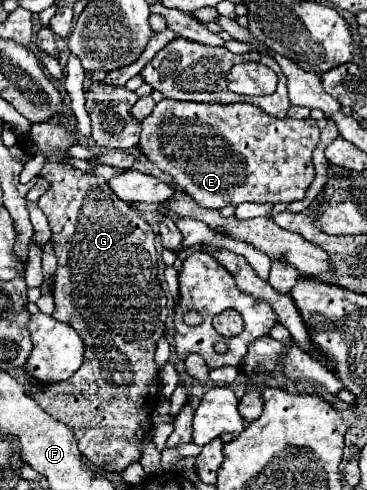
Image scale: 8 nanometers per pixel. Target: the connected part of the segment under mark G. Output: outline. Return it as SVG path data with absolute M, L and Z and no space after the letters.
M60 118L32 124L20 138L20 144L31 155L44 154L46 162L40 170L40 178L50 182L50 188L38 200L38 208L50 222L52 242L58 260L52 296L56 300L54 318L66 322L80 334L84 342L84 362L78 372L64 384L50 384L34 388L22 368L18 368L16 380L28 388L28 396L40 404L52 418L64 422L76 436L80 454L98 468L110 472L122 472L128 464L140 460L142 438L150 428L150 412L158 402L158 370L154 364L154 352L160 336L166 330L166 296L158 282L154 232L150 224L128 204L124 204L100 176L90 176L72 168L66 158L66 150L74 146L74 136L66 126L58 124Z

